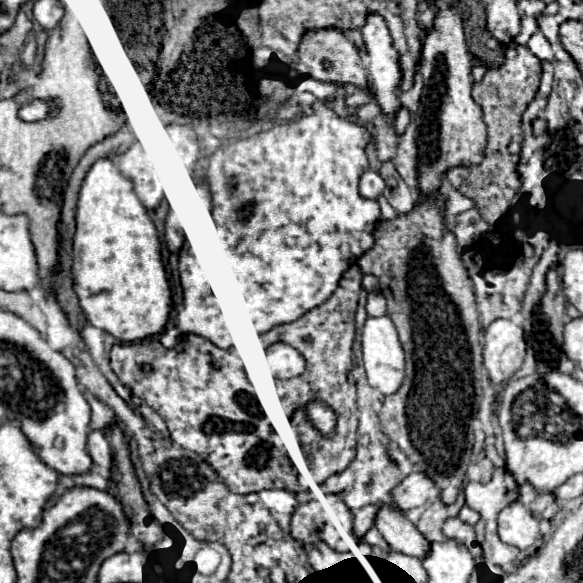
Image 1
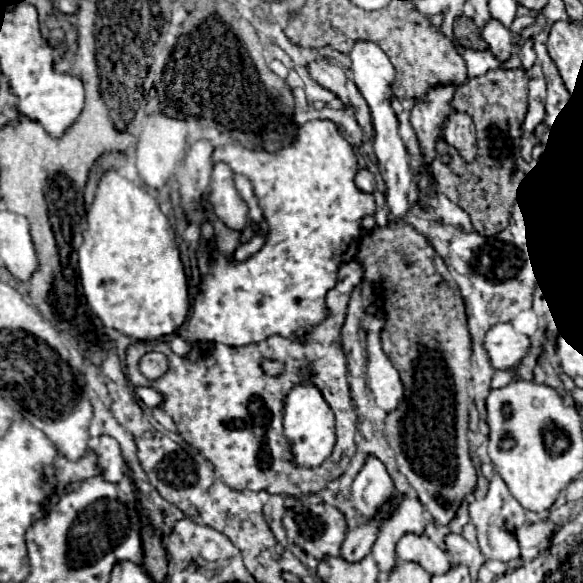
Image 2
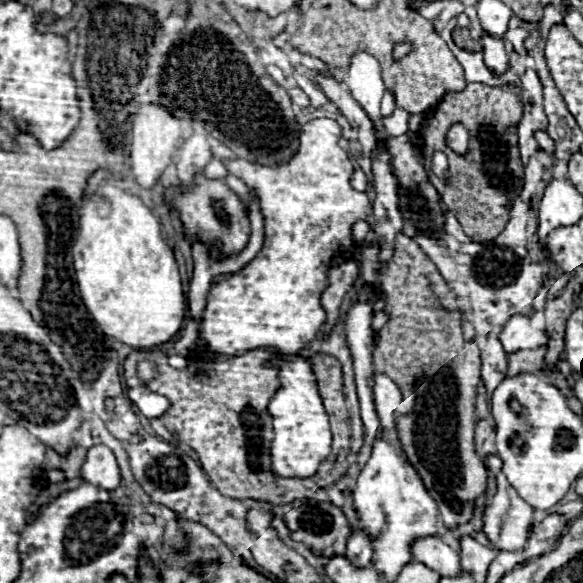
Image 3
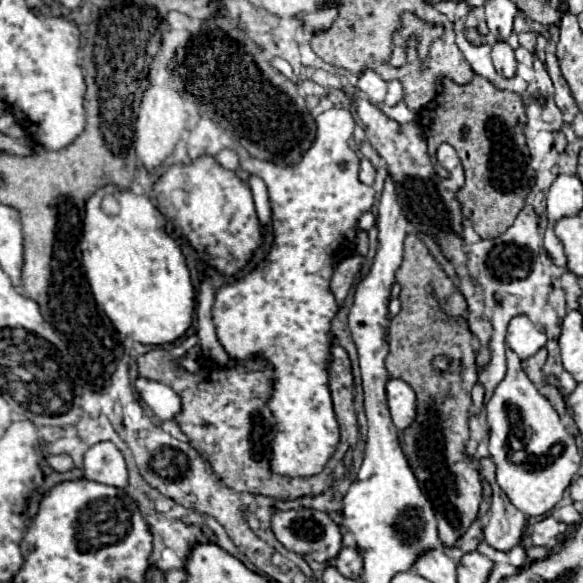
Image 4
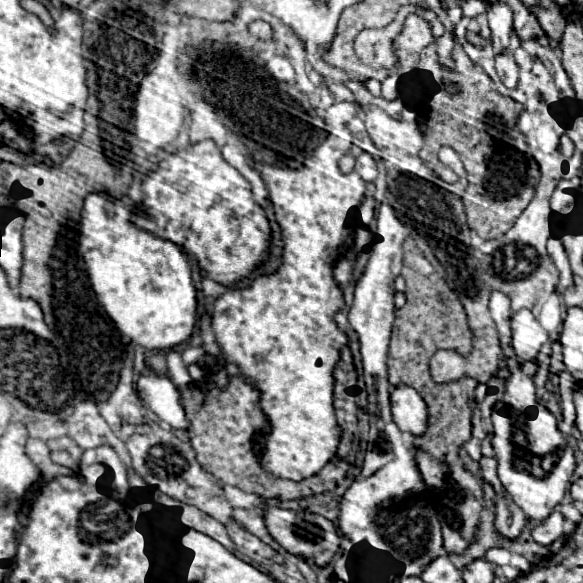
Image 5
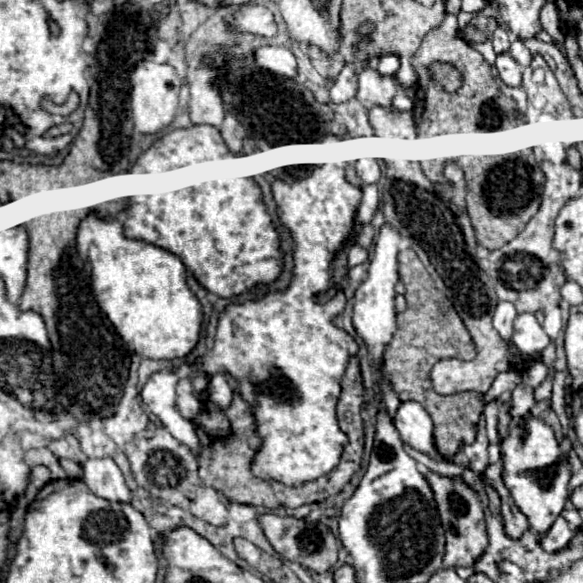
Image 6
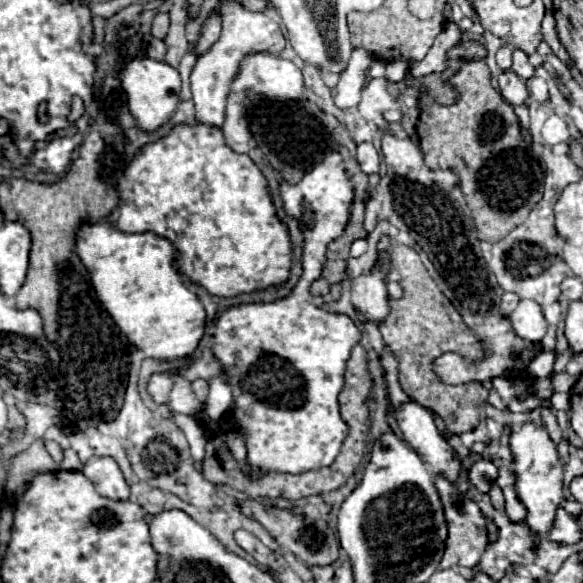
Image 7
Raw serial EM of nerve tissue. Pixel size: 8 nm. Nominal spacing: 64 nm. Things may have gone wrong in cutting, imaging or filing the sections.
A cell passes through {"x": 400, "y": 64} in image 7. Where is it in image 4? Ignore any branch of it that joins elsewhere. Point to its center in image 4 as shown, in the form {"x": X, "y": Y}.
{"x": 395, "y": 89}

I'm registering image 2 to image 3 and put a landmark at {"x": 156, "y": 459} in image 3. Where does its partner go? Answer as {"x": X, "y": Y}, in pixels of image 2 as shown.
{"x": 163, "y": 454}

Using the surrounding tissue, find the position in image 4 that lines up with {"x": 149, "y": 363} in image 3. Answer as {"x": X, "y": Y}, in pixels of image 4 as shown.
{"x": 156, "y": 358}

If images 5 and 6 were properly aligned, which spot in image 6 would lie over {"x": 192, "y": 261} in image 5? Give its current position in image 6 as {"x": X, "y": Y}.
{"x": 193, "y": 269}

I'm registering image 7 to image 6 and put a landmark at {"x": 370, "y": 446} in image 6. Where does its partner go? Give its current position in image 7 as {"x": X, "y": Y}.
{"x": 369, "y": 438}

